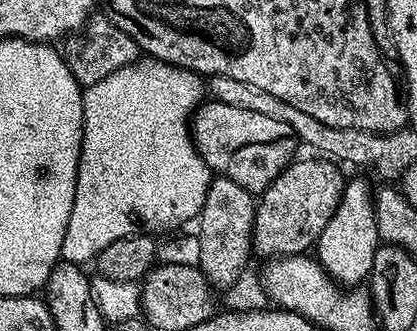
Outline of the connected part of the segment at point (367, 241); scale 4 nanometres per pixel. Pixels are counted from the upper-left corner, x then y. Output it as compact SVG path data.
M363 178L348 179L344 183L341 203L333 217L321 232L315 245L316 259L326 268L328 274L343 286L357 286L368 279L373 258L381 244L376 224L374 193Z

